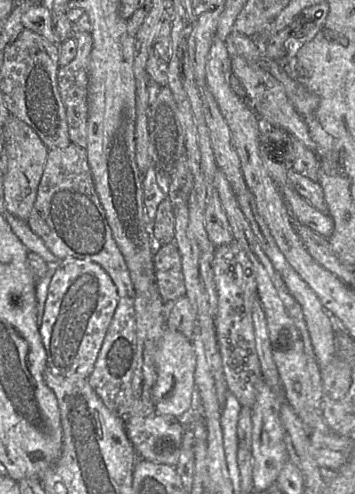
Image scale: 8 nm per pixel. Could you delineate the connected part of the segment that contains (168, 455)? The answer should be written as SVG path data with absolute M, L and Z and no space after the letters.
M171 415L126 419L126 434L139 455L155 463L176 467L180 460L186 426Z

